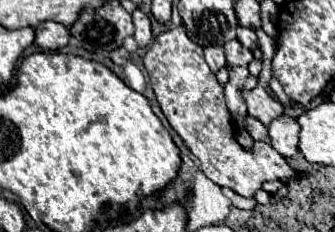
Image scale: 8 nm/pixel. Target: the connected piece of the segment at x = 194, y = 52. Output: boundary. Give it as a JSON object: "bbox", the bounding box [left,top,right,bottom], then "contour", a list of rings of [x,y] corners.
{"bbox":[144,25,298,197],"contour":[[[184,25],[174,27],[152,41],[148,53],[144,55],[144,67],[168,123],[180,139],[184,139],[186,147],[196,157],[200,171],[210,181],[220,187],[230,187],[244,197],[252,197],[264,181],[282,181],[286,185],[288,181],[298,179],[298,173],[278,151],[270,147],[270,143],[256,141],[252,151],[244,151],[236,143],[236,127],[224,105],[224,89],[216,81],[216,75],[210,73],[202,47],[194,45],[194,41],[186,37]]]}

